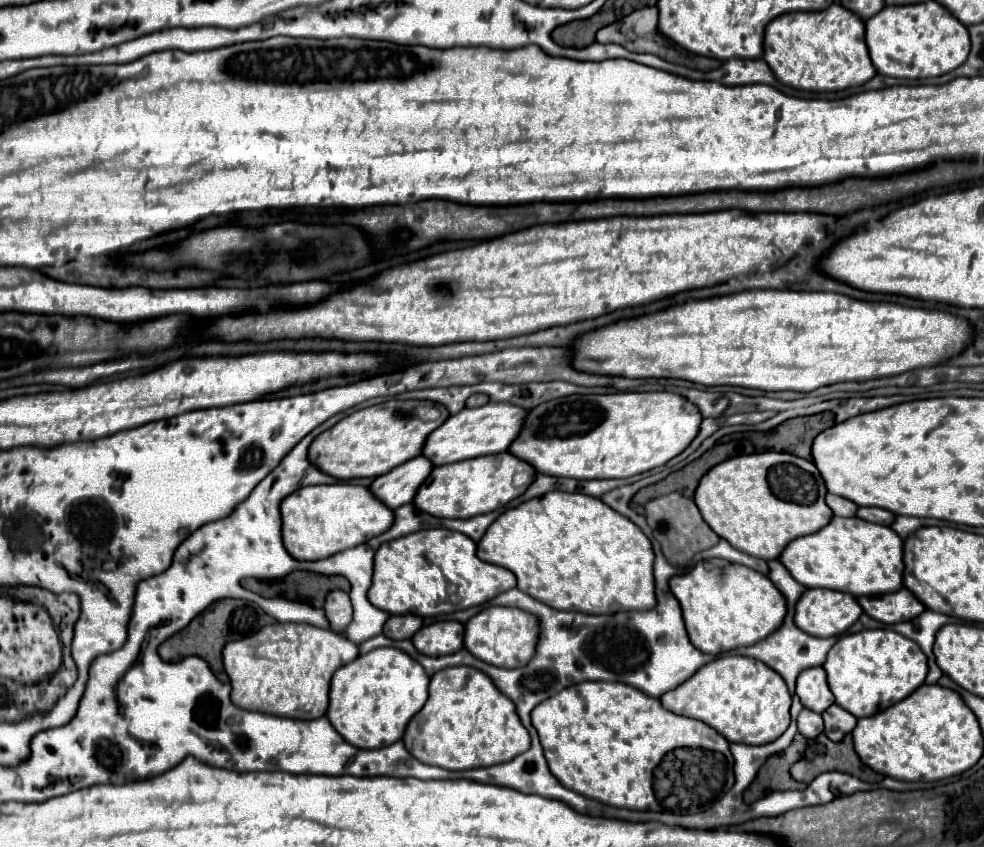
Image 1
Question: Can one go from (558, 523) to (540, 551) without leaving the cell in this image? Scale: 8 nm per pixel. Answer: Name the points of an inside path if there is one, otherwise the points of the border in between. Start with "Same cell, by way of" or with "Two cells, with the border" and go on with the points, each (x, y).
Same cell, by way of (547, 536)

